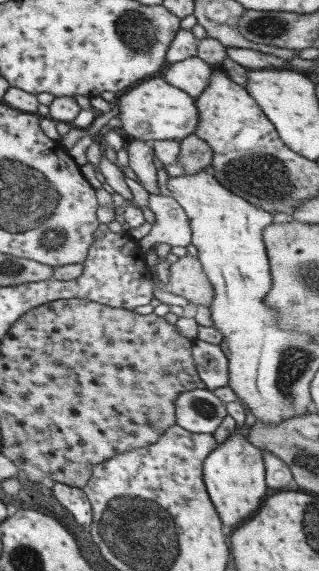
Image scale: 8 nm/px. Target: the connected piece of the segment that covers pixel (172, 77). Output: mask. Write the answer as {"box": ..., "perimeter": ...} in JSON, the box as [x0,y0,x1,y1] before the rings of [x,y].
{"box":[163,56,213,97],"perimeter":[[[192,56],[170,64],[163,79],[167,84],[186,92],[191,97],[196,97],[207,86],[211,71],[213,69],[210,64]]]}

